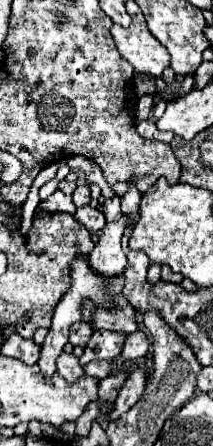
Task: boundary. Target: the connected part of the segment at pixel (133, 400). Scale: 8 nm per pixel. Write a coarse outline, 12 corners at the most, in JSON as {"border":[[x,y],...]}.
{"border":[[133,370],[115,400],[109,420],[131,410],[147,386],[145,372]]}

